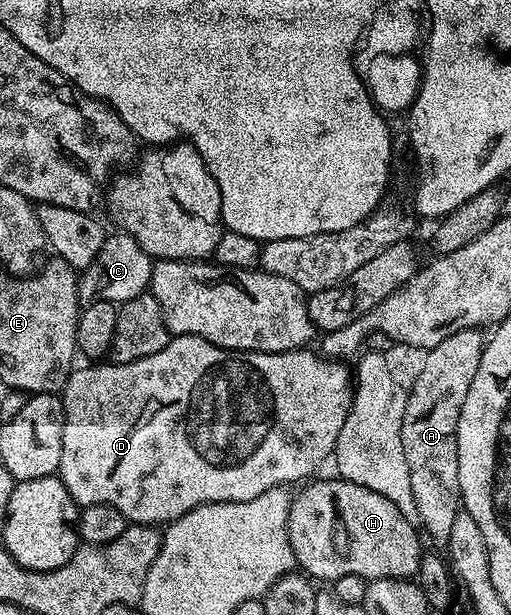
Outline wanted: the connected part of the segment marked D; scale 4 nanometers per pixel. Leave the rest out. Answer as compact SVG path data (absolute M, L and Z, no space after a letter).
M180 334L171 337L170 343L160 352L152 352L152 356L144 356L135 362L86 364L83 370L75 369L67 378L60 394L66 415L57 477L61 478L79 507L112 504L120 508L120 512L124 512L127 523L155 528L175 522L177 518L192 512L197 506L207 506L210 502L247 502L256 500L256 496L264 492L290 484L286 482L301 483L311 477L309 474L325 458L327 460L333 455L337 437L340 436L345 418L350 412L352 397L352 374L349 369L346 371L347 363L342 360L331 360L318 352L313 354L312 351L313 349L303 348L285 350L279 354L261 354L255 350L225 350L202 338Z

